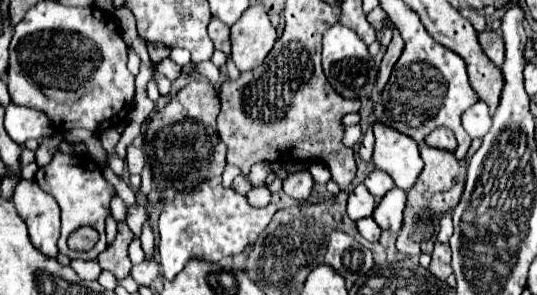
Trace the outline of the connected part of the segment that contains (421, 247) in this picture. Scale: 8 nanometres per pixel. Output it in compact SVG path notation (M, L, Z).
M419 145L421 159L425 161L425 167L419 175L419 181L415 181L415 187L407 191L407 207L403 211L403 227L397 237L397 249L405 255L419 257L421 253L431 253L435 245L435 229L439 225L439 215L445 215L447 211L453 211L459 203L459 197L465 187L465 169L467 161L457 159L451 151L439 151L427 145Z

